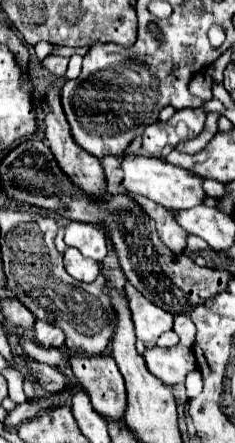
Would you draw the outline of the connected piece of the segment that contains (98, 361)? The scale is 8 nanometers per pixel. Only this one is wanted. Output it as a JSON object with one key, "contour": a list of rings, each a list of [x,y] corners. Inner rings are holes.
{"contour":[[[74,355],[68,361],[74,377],[90,397],[92,407],[112,421],[124,421],[126,389],[124,379],[110,355]]]}

